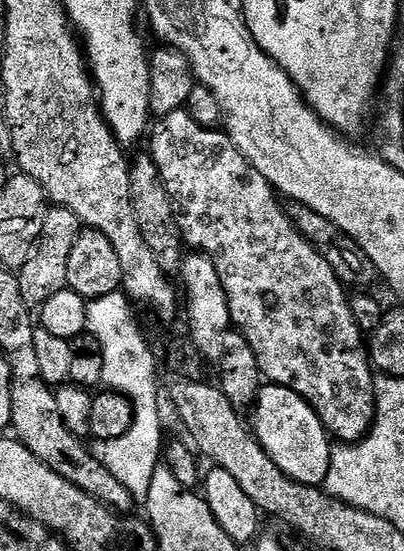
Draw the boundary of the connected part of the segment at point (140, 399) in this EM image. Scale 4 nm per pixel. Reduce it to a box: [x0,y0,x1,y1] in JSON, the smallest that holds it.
[87,291,165,501]

